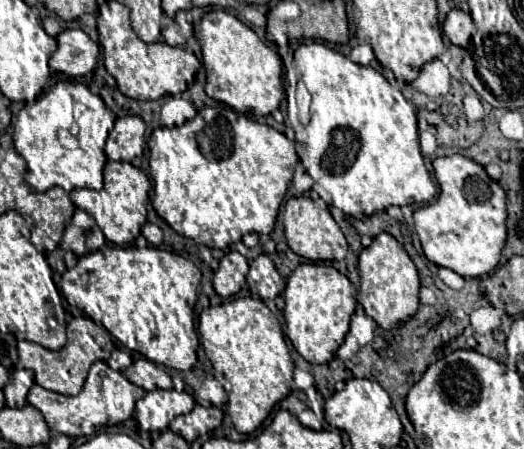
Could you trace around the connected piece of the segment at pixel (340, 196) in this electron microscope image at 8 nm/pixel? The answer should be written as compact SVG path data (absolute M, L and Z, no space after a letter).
M307 42L295 50L295 66L299 78L305 82L311 94L311 120L307 126L293 122L297 154L307 174L315 180L313 190L327 202L327 206L339 208L343 214L359 218L361 214L371 216L377 210L389 206L421 204L435 196L435 184L425 168L419 138L417 138L417 116L415 108L397 92L375 68L351 62L341 52L319 44Z

